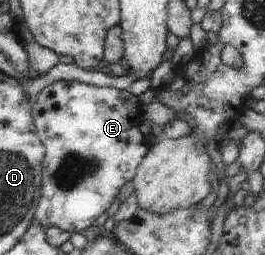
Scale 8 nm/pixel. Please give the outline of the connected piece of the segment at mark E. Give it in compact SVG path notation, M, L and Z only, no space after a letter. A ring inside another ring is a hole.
M57 81L45 87L37 96L37 103L32 106L32 116L36 123L36 132L40 136L41 143L46 149L46 158L44 161L44 181L42 186L42 200L36 213L35 223L40 223L45 228L55 226L66 232L79 233L87 228L91 228L101 214L105 214L113 202L118 199L121 190L136 178L140 169L141 162L144 162L145 156L149 153L151 146L147 146L147 137L141 132L141 122L143 122L144 106L139 102L138 96L133 96L131 92L117 90L117 88L106 88L81 84L75 81Z

